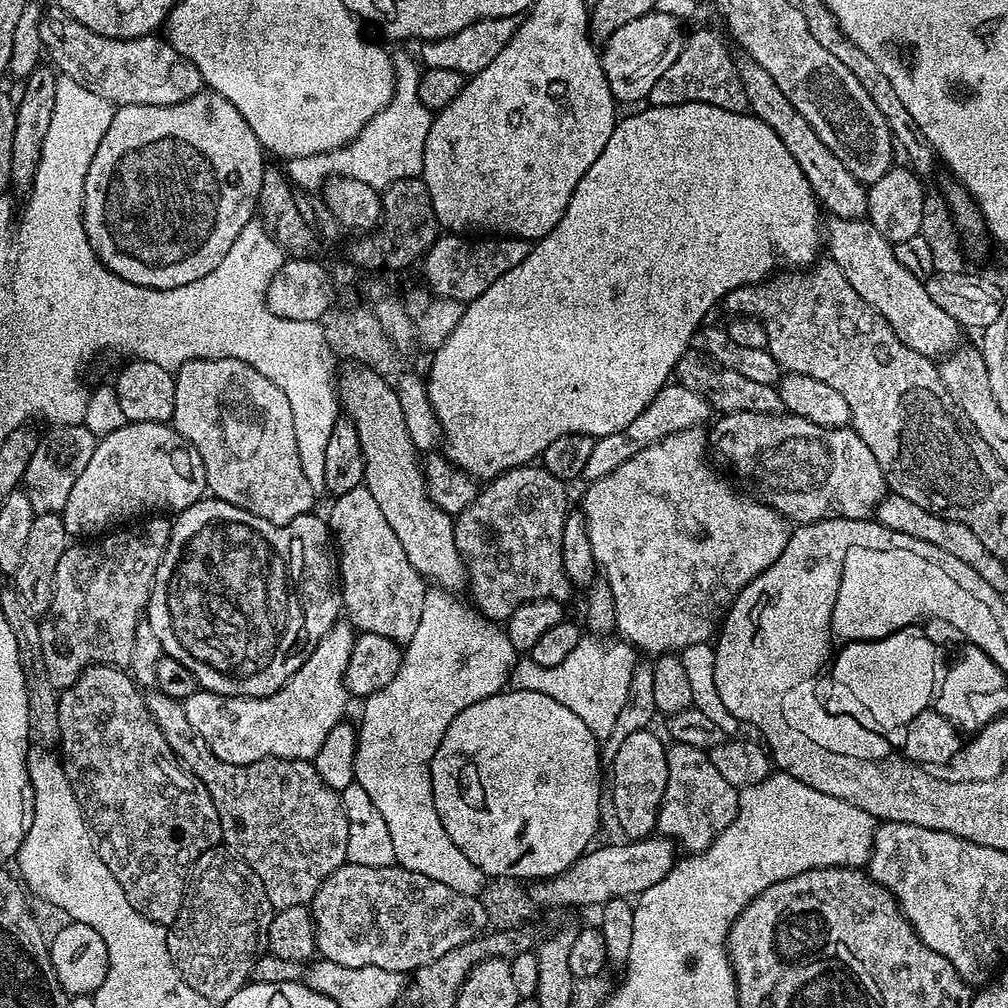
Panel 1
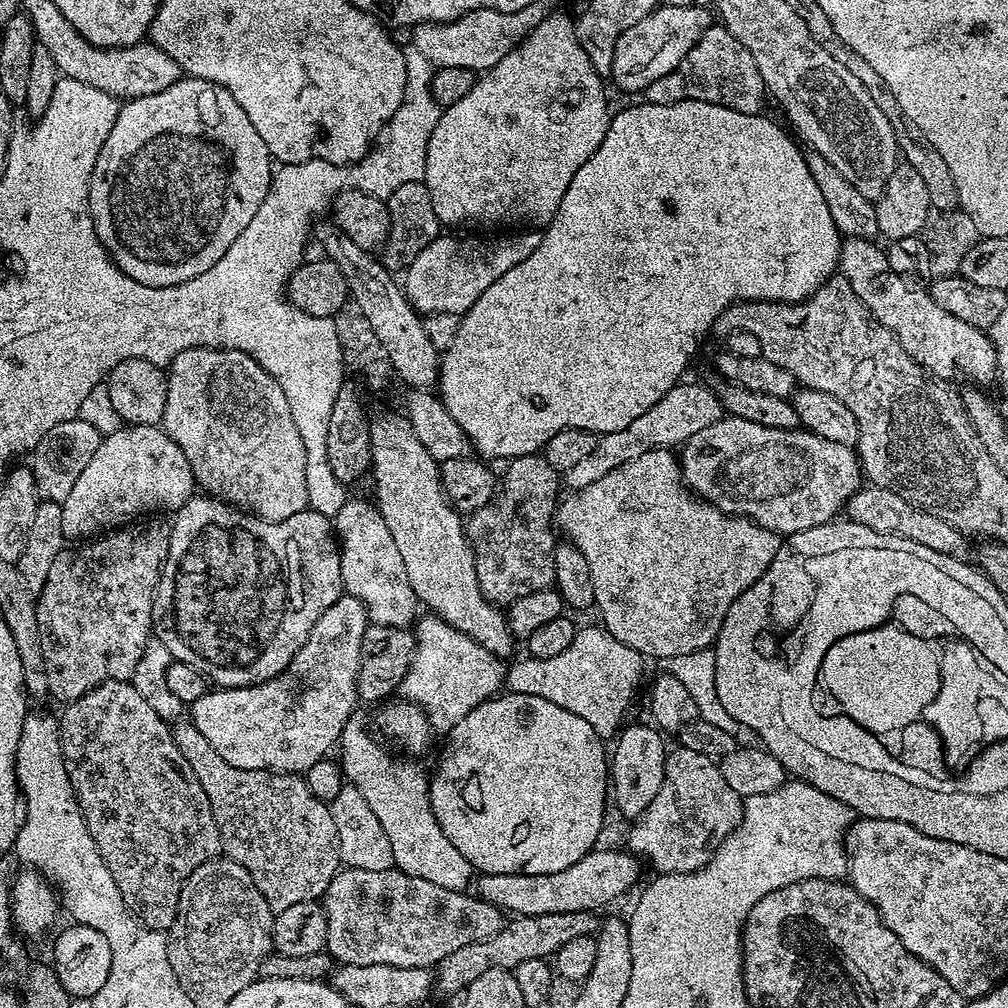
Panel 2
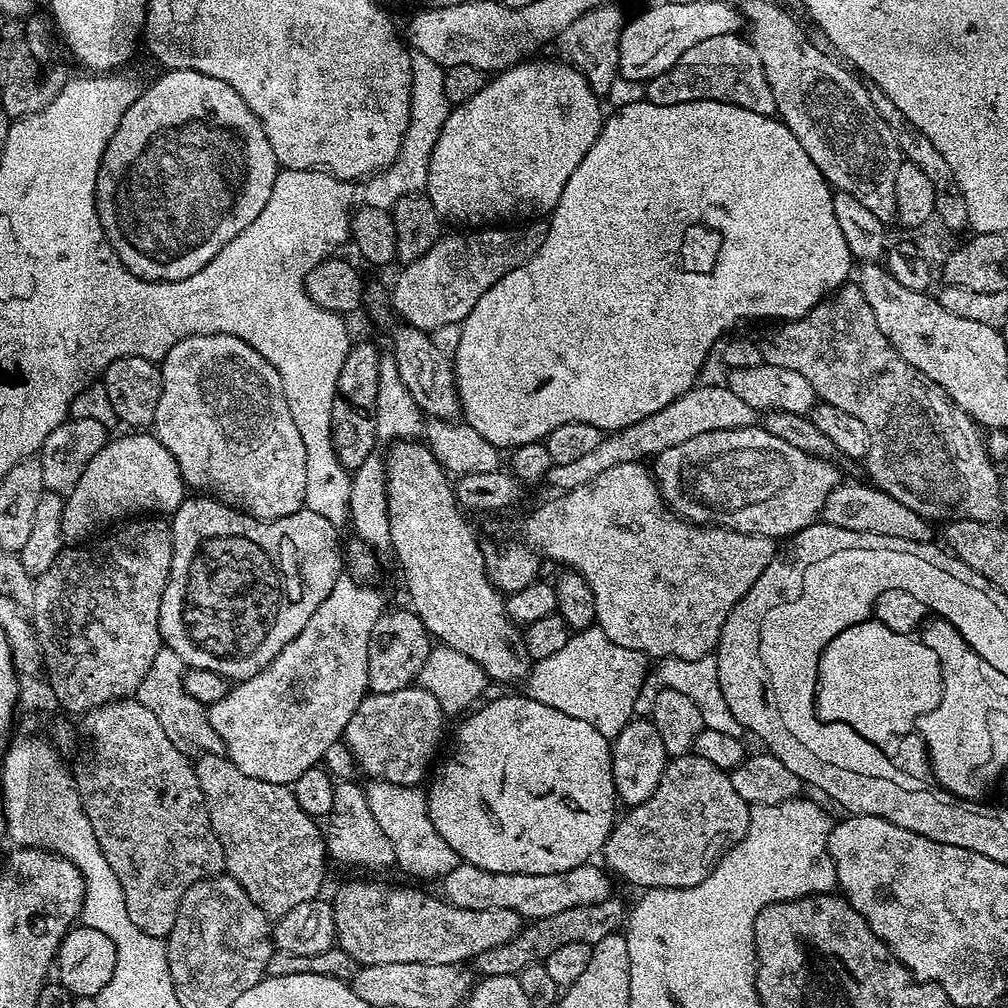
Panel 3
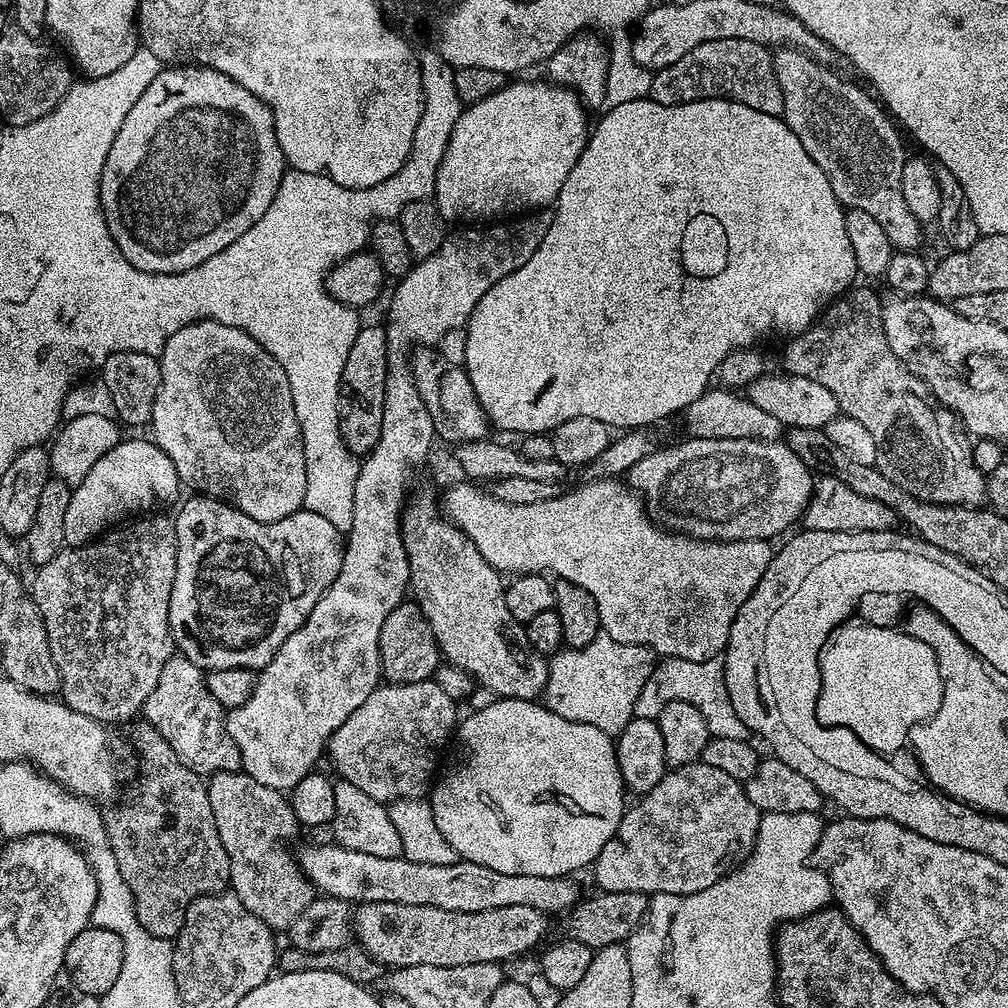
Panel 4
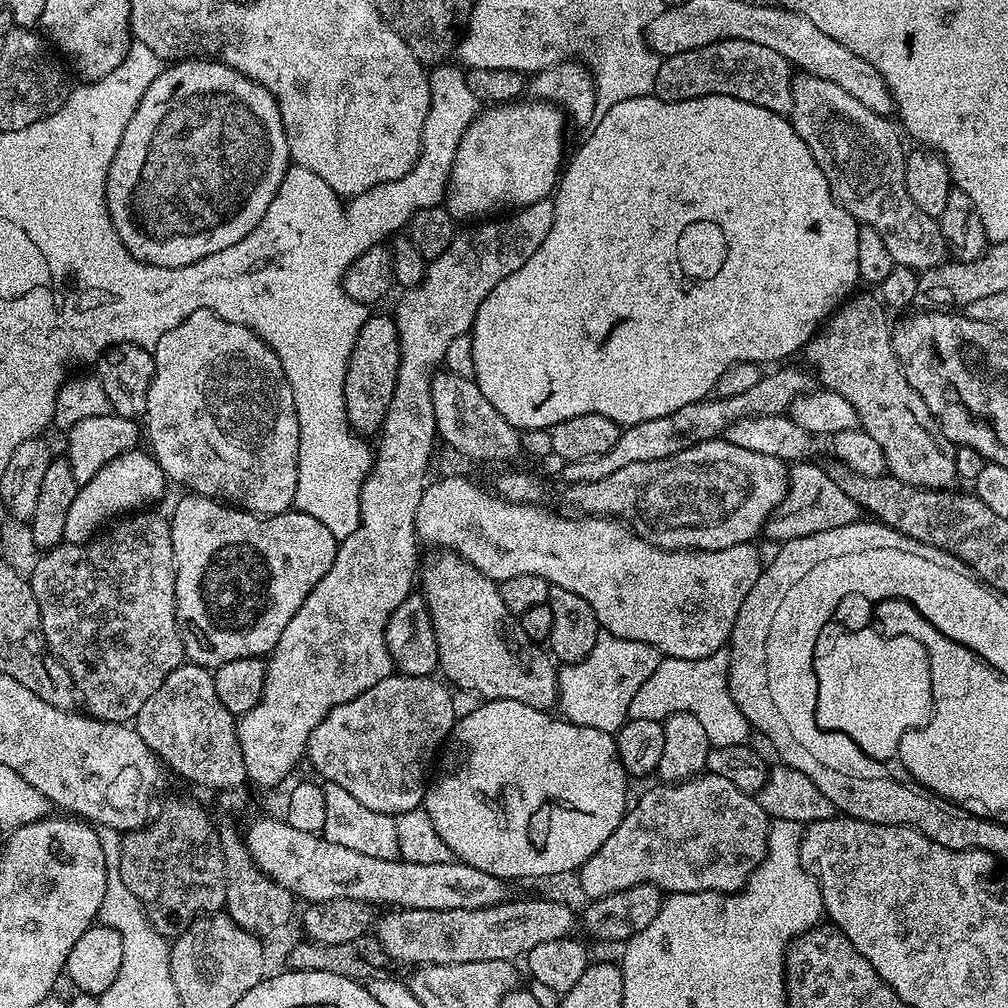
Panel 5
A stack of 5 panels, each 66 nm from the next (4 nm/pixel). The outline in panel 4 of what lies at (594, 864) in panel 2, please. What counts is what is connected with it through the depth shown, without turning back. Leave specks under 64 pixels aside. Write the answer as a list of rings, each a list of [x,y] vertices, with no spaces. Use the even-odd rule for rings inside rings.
[[[312,844],[304,848],[298,855],[298,863],[304,877],[312,884],[317,893],[333,896],[339,900],[369,904],[370,902],[402,902],[406,906],[438,906],[438,910],[454,910],[455,912],[481,912],[482,910],[498,910],[498,906],[534,906],[534,910],[542,910],[545,914],[563,914],[581,899],[582,892],[576,889],[575,879],[567,876],[554,878],[538,878],[534,874],[498,874],[498,870],[490,870],[486,866],[478,866],[474,862],[460,860],[446,866],[426,866],[413,860],[398,858],[374,858],[374,854],[362,854],[358,850],[343,848],[341,844]]]

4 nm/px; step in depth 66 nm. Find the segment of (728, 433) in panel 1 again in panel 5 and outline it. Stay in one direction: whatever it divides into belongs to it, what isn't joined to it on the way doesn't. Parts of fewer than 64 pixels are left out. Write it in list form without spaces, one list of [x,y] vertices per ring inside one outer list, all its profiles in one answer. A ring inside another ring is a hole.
[[[717,438],[690,446],[690,450],[682,450],[682,454],[658,458],[658,462],[634,462],[610,474],[610,478],[602,478],[602,482],[573,484],[567,489],[568,500],[577,513],[615,518],[659,548],[671,552],[713,552],[755,541],[755,536],[763,533],[765,522],[788,492],[788,470],[785,461],[770,454],[758,454],[743,446],[734,446],[727,438]]]

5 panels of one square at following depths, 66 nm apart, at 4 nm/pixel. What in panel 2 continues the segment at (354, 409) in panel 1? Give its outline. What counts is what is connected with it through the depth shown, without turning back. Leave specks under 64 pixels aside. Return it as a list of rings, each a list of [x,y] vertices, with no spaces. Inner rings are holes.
[[[384,412],[381,416],[373,415],[370,420],[370,450],[372,451],[372,466],[370,481],[376,487],[374,505],[382,514],[386,527],[394,543],[398,545],[398,554],[402,554],[402,562],[406,565],[406,578],[410,578],[410,586],[414,590],[417,601],[428,607],[433,616],[440,617],[443,623],[464,636],[474,638],[495,656],[508,658],[514,645],[512,631],[508,628],[505,613],[495,604],[491,604],[479,589],[478,575],[475,569],[475,556],[471,544],[467,540],[465,521],[461,513],[448,500],[440,479],[440,464],[422,446],[418,434],[414,434],[412,424],[407,415],[398,416],[394,412]]]

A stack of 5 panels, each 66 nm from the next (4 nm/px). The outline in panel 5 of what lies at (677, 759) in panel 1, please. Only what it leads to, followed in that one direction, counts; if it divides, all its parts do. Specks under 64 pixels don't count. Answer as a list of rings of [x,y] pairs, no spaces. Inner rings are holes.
[[[703,771],[698,776],[691,776],[689,780],[679,782],[664,782],[659,785],[661,788],[652,788],[649,792],[644,792],[640,796],[640,801],[633,803],[628,811],[624,813],[622,822],[606,842],[585,862],[578,870],[580,876],[580,888],[585,892],[588,900],[597,900],[606,894],[614,894],[618,890],[626,890],[630,886],[639,884],[653,884],[665,894],[673,892],[739,892],[748,883],[750,874],[754,874],[756,867],[763,862],[764,855],[768,849],[768,829],[770,827],[770,817],[764,813],[762,806],[757,802],[755,795],[738,790],[734,782],[729,782],[727,778],[718,778],[718,774],[710,771]]]

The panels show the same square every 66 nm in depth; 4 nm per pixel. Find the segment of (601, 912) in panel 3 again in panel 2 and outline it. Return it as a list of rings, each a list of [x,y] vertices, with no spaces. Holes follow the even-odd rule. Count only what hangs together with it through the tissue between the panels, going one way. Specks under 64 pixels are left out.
[[[571,912],[570,914],[538,914],[537,916],[516,916],[509,919],[505,927],[498,930],[485,940],[470,942],[470,946],[461,946],[454,950],[443,962],[435,965],[434,988],[437,993],[445,992],[448,996],[459,997],[464,989],[478,978],[478,974],[486,974],[491,968],[506,968],[513,970],[520,962],[530,958],[548,960],[555,957],[566,942],[583,936],[595,937],[598,931],[598,916],[596,912]]]

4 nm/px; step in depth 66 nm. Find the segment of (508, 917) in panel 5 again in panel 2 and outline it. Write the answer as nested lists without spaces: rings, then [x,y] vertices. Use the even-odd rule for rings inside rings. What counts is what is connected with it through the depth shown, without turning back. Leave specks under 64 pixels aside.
[[[397,867],[390,870],[358,870],[357,868],[344,868],[337,872],[336,877],[330,882],[330,886],[324,892],[322,897],[324,905],[324,913],[326,914],[326,938],[328,943],[326,951],[333,961],[339,962],[341,965],[353,964],[354,966],[406,966],[407,968],[427,968],[440,964],[450,954],[454,954],[454,950],[458,950],[461,946],[470,946],[470,942],[475,940],[485,940],[494,934],[498,934],[500,928],[505,927],[506,916],[499,908],[495,908],[490,902],[481,900],[475,894],[469,894],[467,891],[451,892],[450,890],[442,890],[442,886],[434,886],[434,882],[426,882],[426,878],[414,878],[410,874],[400,871]]]

